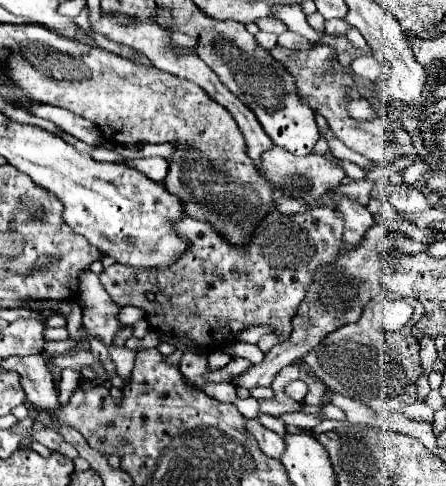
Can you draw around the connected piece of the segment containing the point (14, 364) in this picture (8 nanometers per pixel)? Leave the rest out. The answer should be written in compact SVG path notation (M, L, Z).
M35 354L35 356L25 356L25 358L11 358L9 366L1 366L5 370L17 370L23 380L23 389L27 400L35 408L45 408L45 410L55 410L59 406L59 392L55 388L55 383L45 356Z

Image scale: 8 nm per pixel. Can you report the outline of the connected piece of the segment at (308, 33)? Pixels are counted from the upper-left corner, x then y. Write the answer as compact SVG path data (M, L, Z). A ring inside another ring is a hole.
M275 4L273 8L273 16L283 20L291 32L301 34L303 38L307 38L309 42L317 42L321 38L321 32L313 32L313 28L307 24L305 14L299 5L283 6Z

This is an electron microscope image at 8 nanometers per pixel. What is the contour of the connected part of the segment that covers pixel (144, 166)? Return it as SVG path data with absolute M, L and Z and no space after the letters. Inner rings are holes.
M135 158L135 160L123 160L129 168L137 168L147 178L161 182L167 174L167 164L163 158Z

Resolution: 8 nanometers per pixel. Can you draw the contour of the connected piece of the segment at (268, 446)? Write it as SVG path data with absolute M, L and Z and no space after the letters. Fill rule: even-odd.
M247 420L247 430L255 436L255 440L259 442L259 448L265 456L281 460L281 452L285 452L285 442L271 430L267 430L261 422L257 420Z

